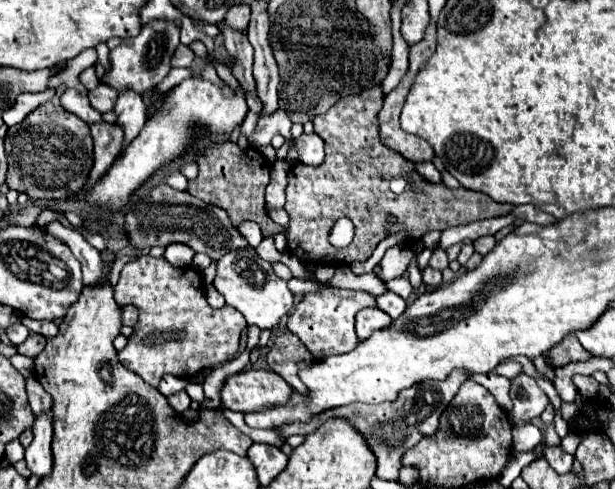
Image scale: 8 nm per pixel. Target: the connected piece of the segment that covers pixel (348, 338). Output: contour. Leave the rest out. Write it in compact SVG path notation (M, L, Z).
M325 289L317 293L305 295L293 313L289 315L287 329L295 333L307 349L313 353L315 359L327 357L327 355L341 355L349 353L351 349L357 347L359 339L355 335L355 315L365 309L375 305L375 297L365 293L365 291L351 291L351 289Z

